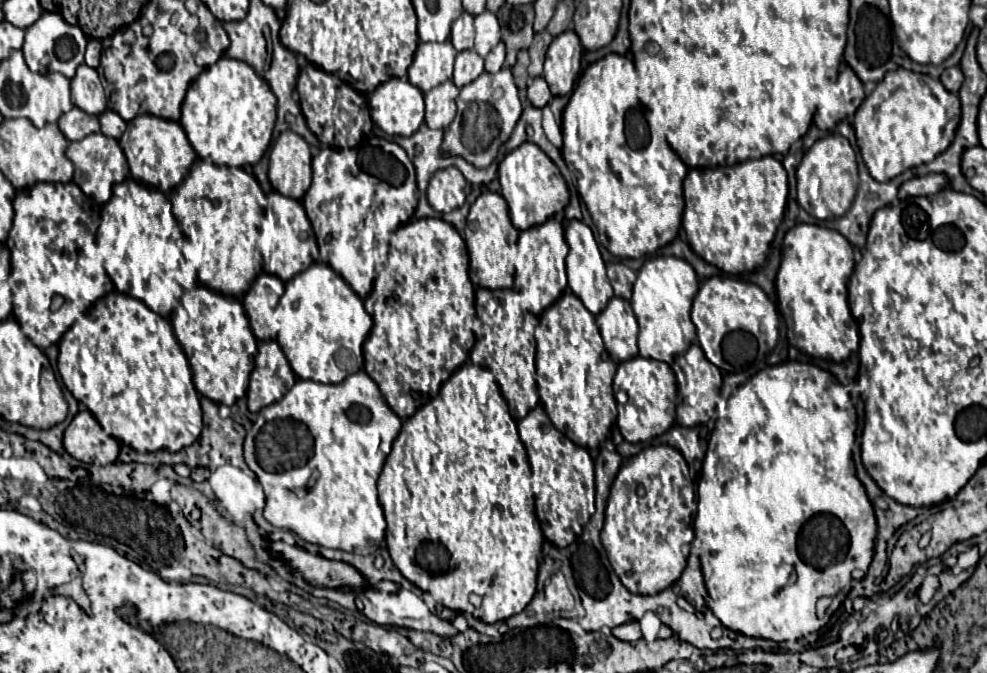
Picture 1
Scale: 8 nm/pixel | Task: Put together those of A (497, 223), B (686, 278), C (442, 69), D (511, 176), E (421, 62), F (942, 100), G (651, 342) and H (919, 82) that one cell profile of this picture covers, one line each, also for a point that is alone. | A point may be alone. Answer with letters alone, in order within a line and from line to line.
A
B G
C E
D
F H

